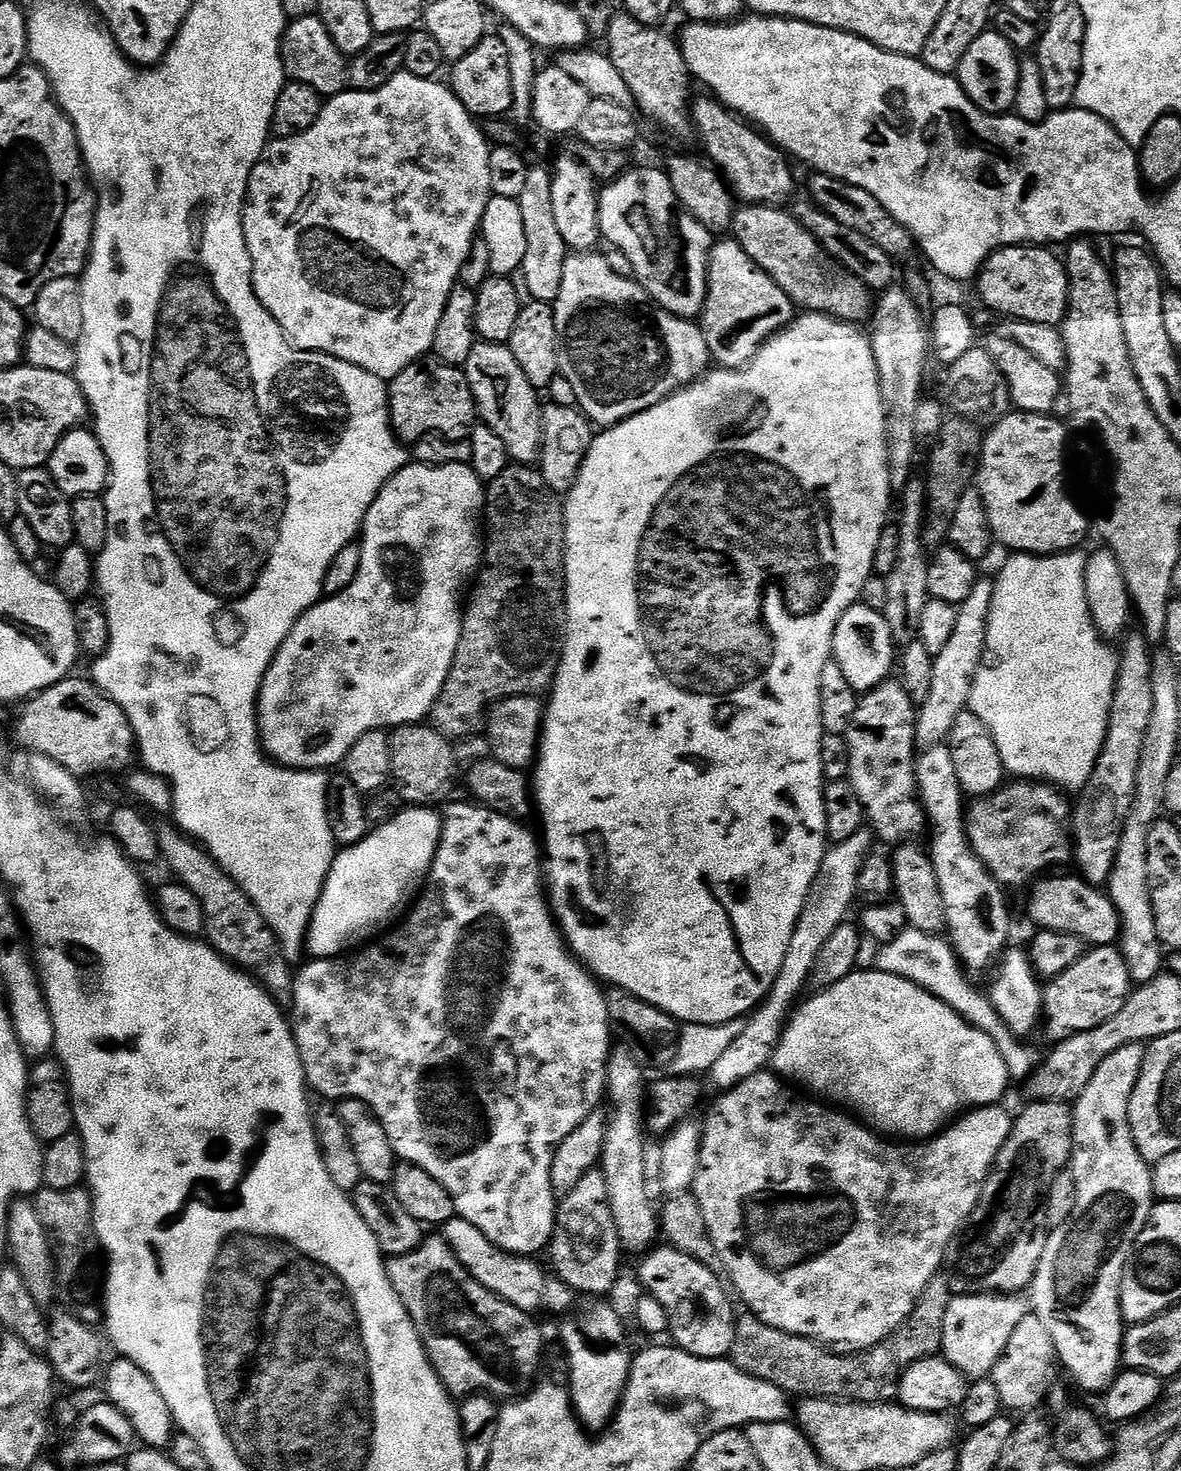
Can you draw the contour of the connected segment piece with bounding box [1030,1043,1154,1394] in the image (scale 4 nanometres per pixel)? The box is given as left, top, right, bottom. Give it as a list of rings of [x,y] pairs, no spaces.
[[[1143,1043],[1114,1050],[1114,1054],[1094,1070],[1094,1078],[1090,1078],[1086,1090],[1074,1101],[1070,1171],[1076,1183],[1076,1209],[1061,1228],[1051,1229],[1046,1250],[1042,1250],[1042,1262],[1030,1285],[1031,1311],[1042,1318],[1046,1330],[1050,1330],[1061,1365],[1084,1392],[1107,1392],[1121,1371],[1126,1321],[1120,1309],[1120,1287],[1138,1234],[1142,1234],[1148,1224],[1148,1215],[1154,1207],[1152,1169],[1134,1142],[1128,1117],[1130,1094],[1134,1094],[1134,1086],[1138,1086],[1145,1051]]]

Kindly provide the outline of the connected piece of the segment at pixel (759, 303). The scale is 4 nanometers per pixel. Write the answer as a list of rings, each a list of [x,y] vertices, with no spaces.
[[[731,238],[713,243],[708,254],[708,286],[704,307],[700,315],[703,338],[711,361],[722,368],[741,368],[754,359],[762,345],[794,319],[794,305],[783,290],[766,273],[756,267],[755,262],[742,250],[739,243]]]

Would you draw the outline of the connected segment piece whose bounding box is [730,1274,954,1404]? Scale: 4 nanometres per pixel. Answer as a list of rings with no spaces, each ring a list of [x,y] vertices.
[[[936,1275],[899,1330],[878,1346],[851,1354],[841,1354],[814,1340],[774,1330],[774,1326],[766,1326],[766,1322],[759,1320],[753,1312],[744,1310],[736,1318],[736,1341],[730,1359],[746,1374],[774,1382],[774,1386],[796,1398],[823,1396],[857,1404],[887,1404],[897,1399],[896,1388],[908,1367],[940,1352],[946,1306],[950,1306],[953,1295],[947,1275]]]

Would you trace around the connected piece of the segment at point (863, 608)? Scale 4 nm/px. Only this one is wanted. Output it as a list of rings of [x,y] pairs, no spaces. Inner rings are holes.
[[[857,602],[850,610],[846,610],[846,614],[842,614],[834,630],[832,654],[834,663],[842,666],[842,674],[846,674],[846,682],[854,686],[856,693],[863,694],[872,691],[893,675],[898,648],[892,643],[890,626],[883,612],[875,612],[870,610],[870,606]]]

